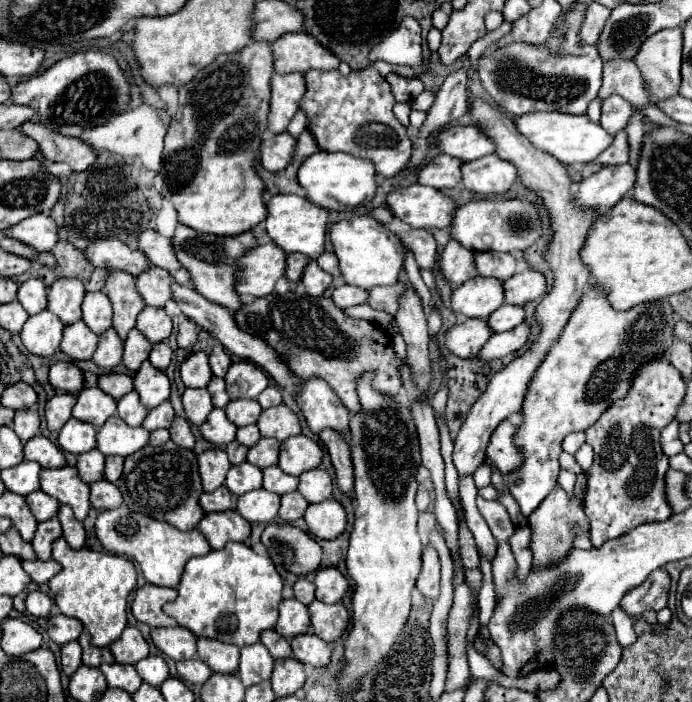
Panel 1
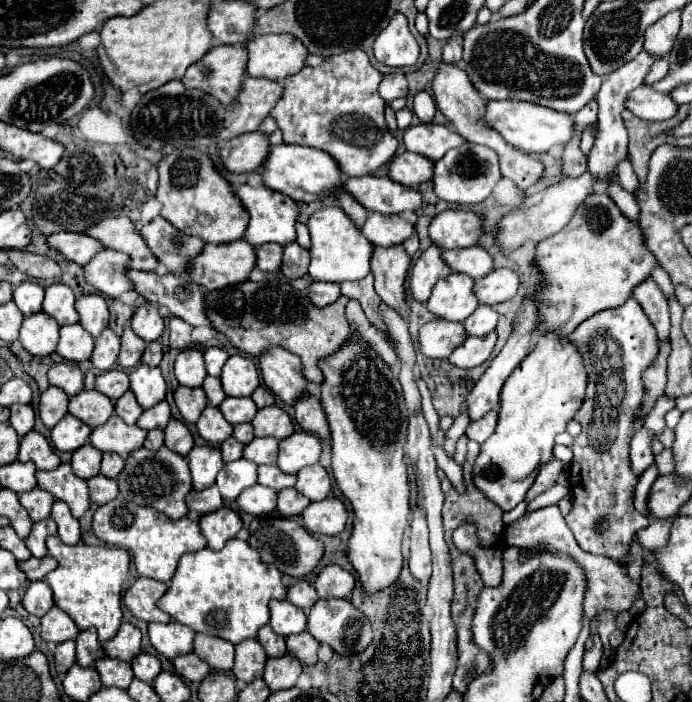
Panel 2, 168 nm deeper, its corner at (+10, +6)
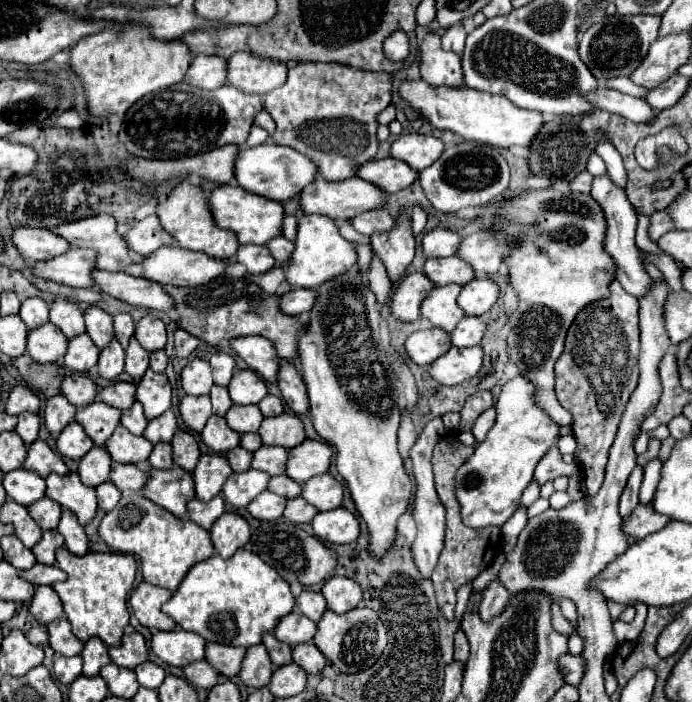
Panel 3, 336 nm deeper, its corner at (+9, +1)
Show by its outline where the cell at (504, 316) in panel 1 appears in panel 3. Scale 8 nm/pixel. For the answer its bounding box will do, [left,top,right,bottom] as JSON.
[449,317,487,347]

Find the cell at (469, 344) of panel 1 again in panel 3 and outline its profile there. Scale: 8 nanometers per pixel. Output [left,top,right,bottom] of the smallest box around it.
[405,329,449,365]

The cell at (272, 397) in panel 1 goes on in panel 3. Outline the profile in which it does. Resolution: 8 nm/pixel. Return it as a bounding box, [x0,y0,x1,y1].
[259,395,285,417]

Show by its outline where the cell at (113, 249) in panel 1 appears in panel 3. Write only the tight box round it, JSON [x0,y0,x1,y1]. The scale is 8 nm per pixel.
[11,227,67,259]

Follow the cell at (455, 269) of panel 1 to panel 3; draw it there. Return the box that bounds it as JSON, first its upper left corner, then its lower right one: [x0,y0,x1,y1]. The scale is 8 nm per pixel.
[389,273,433,321]

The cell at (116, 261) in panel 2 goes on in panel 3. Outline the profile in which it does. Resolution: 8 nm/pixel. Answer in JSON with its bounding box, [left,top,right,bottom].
[31,247,95,287]

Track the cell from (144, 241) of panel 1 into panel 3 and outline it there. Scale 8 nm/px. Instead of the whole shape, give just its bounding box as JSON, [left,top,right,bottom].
[51,213,131,271]

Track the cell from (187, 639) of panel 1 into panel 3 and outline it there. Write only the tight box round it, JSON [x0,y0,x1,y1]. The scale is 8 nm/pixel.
[151,629,205,667]

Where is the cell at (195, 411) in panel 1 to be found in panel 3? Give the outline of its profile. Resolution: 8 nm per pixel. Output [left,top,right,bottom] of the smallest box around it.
[179,395,213,431]

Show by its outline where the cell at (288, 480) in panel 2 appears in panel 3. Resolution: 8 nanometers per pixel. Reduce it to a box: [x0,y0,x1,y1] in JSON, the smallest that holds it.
[267,475,303,499]

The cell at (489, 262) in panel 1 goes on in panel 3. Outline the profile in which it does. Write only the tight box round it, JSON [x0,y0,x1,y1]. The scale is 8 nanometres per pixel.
[421,255,475,285]

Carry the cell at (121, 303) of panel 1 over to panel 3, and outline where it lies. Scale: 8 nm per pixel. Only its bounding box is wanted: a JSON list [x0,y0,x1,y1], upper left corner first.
[115,313,135,349]

